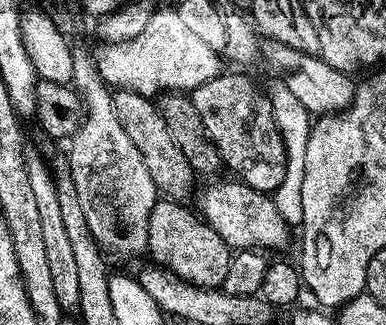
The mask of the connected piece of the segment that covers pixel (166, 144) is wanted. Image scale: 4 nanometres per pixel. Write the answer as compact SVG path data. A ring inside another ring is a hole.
M128 89L113 92L112 102L118 115L118 123L122 123L134 147L138 147L142 160L146 163L146 171L150 171L150 179L154 179L157 190L169 201L187 202L187 197L192 193L192 184L198 181L198 177L193 173L186 155L182 155L178 143L174 143L157 102L151 97L142 96L141 93L131 93Z

